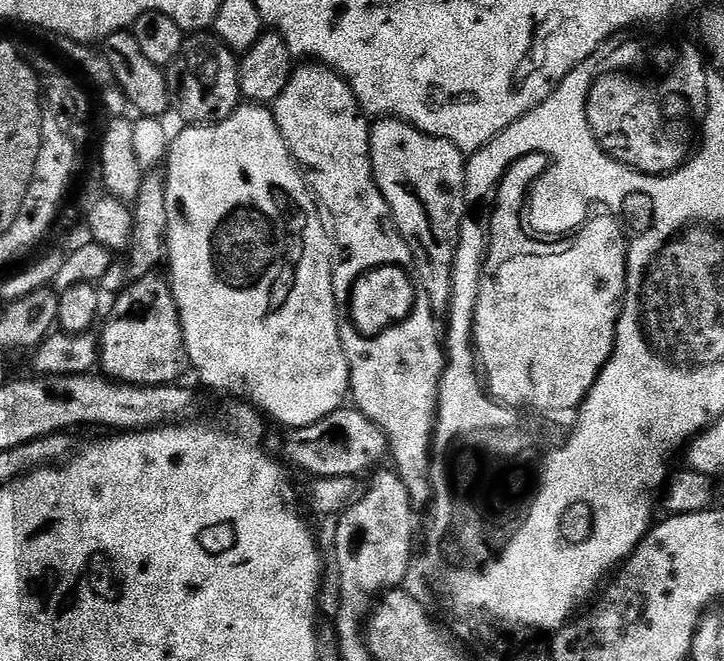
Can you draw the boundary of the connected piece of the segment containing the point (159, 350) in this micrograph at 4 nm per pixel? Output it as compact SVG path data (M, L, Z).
M151 274L141 280L131 281L122 292L115 297L112 313L105 315L104 329L98 332L98 368L110 380L119 380L122 384L138 384L155 386L171 384L179 381L180 363L186 360L184 351L184 335L180 326L178 306L172 297L172 286L160 274Z

